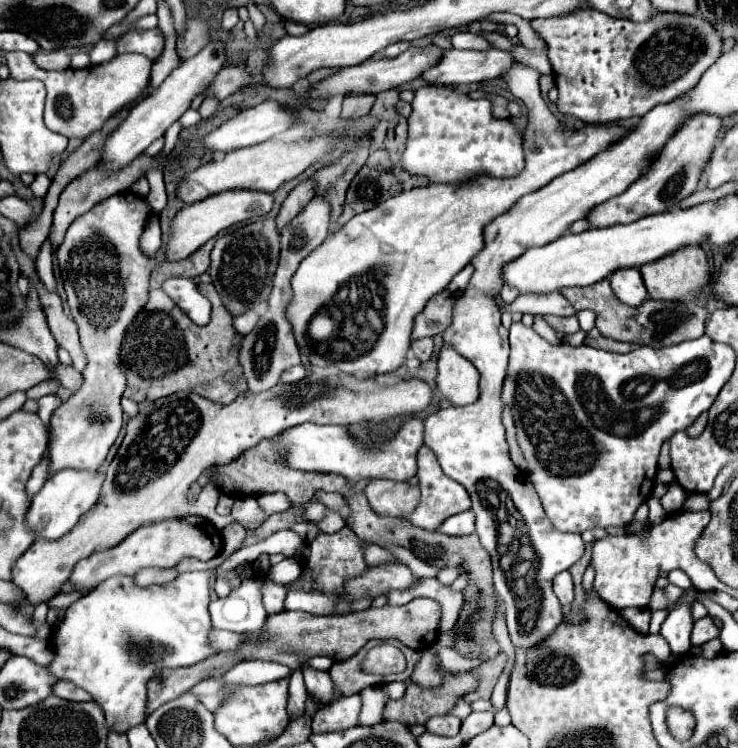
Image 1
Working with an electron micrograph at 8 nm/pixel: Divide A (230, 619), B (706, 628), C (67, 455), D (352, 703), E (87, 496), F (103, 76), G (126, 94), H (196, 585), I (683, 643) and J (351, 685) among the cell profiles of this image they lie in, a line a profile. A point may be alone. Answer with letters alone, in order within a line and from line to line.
A
B
C
D
E
F G
H
I
J

